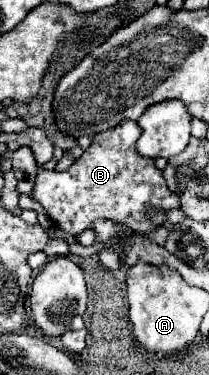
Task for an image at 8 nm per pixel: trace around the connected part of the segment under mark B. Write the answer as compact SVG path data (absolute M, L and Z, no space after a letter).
M125 120L123 124L99 132L93 136L91 146L63 172L39 168L33 198L45 208L51 226L69 234L79 236L95 220L107 218L121 222L135 232L147 234L165 222L165 216L147 216L151 208L171 210L179 208L179 200L169 192L165 178L151 158L137 154L135 144L141 136L137 122Z

